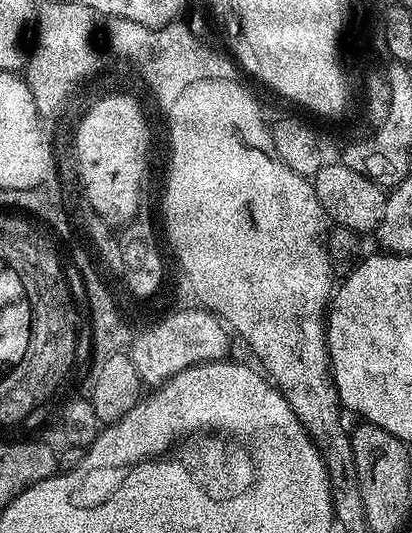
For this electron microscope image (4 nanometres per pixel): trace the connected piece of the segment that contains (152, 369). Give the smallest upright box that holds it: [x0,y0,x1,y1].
[134,313,231,387]

